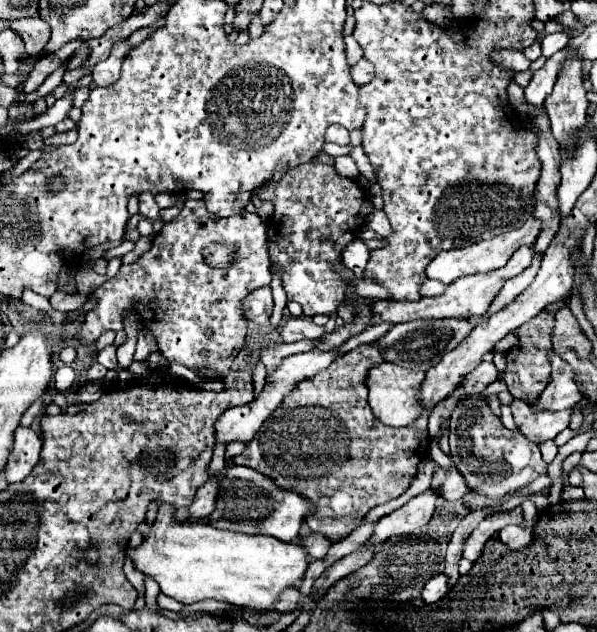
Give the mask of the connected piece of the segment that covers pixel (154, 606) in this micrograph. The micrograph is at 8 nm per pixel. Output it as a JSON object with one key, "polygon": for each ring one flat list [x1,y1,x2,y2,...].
{"polygon":[[146,577,146,607,150,609,150,611,160,611,160,607,158,607,158,603,156,603,156,597,158,597,158,593,160,593,160,589,158,589,158,585,150,579,150,577]]}

